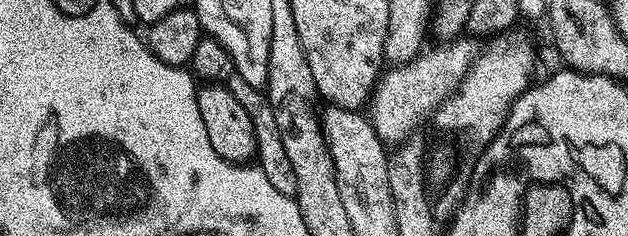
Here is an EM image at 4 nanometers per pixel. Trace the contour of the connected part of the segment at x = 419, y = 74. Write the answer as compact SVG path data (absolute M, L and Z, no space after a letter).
M469 38L442 43L431 52L422 51L411 62L392 67L380 77L367 115L373 121L373 129L377 131L382 142L389 146L400 144L424 116L432 117L436 113L441 107L441 101L458 87L469 65L473 63L475 49L473 50L472 43L474 41Z

